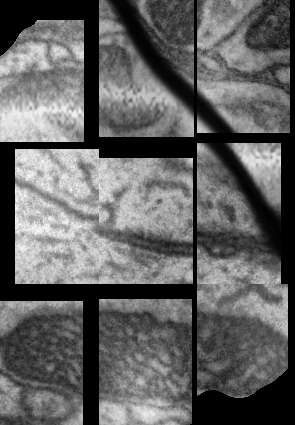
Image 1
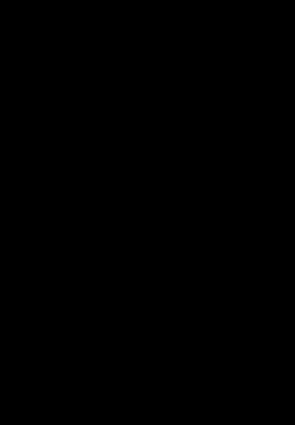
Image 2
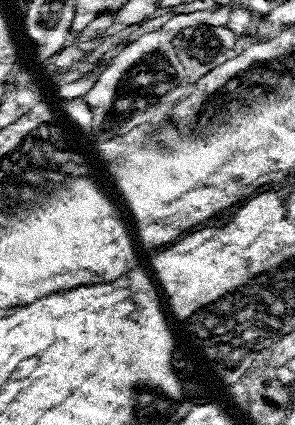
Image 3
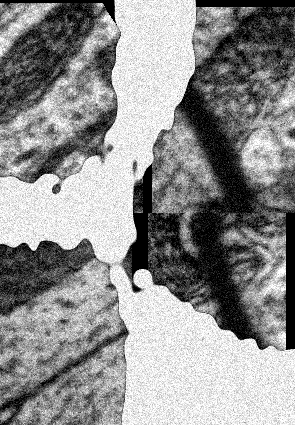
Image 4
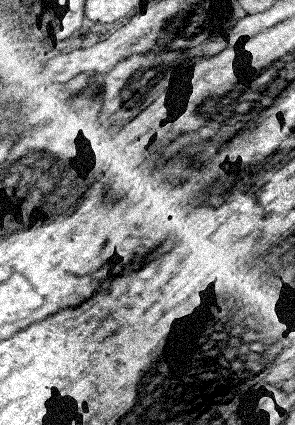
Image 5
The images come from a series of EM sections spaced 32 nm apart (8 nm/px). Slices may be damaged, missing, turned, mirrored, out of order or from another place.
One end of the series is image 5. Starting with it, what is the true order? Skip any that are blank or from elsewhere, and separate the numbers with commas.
5, 1, 4, 3

